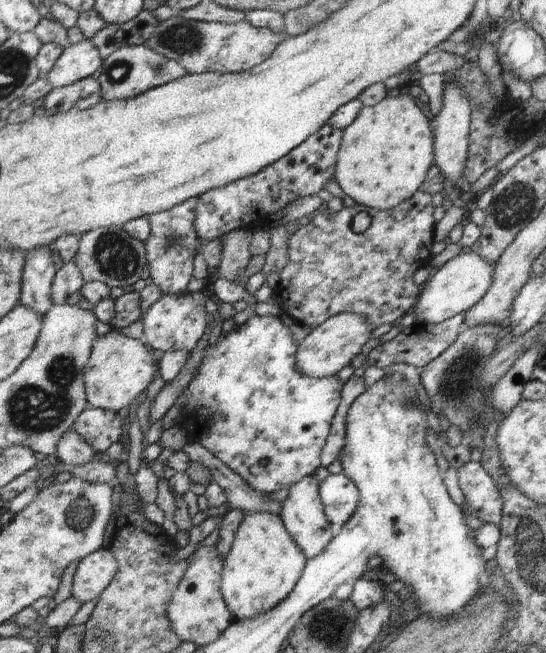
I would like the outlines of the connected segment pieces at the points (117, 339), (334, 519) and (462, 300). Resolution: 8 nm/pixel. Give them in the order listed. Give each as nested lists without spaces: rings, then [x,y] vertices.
[[[110,330],[94,342],[89,366],[85,370],[89,406],[119,412],[129,406],[153,382],[159,363],[155,366],[151,350],[143,339],[135,339]]]
[[[345,473],[329,474],[320,482],[320,495],[331,524],[347,524],[360,503],[360,490]]]
[[[464,251],[447,261],[422,286],[422,294],[415,308],[416,324],[445,322],[473,308],[490,291],[496,275],[496,266],[477,251]]]

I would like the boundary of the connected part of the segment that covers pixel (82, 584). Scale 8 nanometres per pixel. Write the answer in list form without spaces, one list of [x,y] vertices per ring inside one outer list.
[[[101,547],[77,564],[71,596],[82,603],[98,600],[118,574],[118,560],[108,547]]]

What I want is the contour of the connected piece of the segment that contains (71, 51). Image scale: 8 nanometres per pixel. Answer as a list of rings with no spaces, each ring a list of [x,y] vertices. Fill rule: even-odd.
[[[83,38],[65,48],[55,68],[47,75],[54,88],[64,87],[96,76],[103,61],[92,39]]]

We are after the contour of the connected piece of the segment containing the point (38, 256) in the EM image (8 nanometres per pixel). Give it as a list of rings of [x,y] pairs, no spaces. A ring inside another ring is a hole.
[[[39,247],[26,253],[21,305],[35,309],[43,316],[54,307],[52,288],[60,263],[50,247]]]

